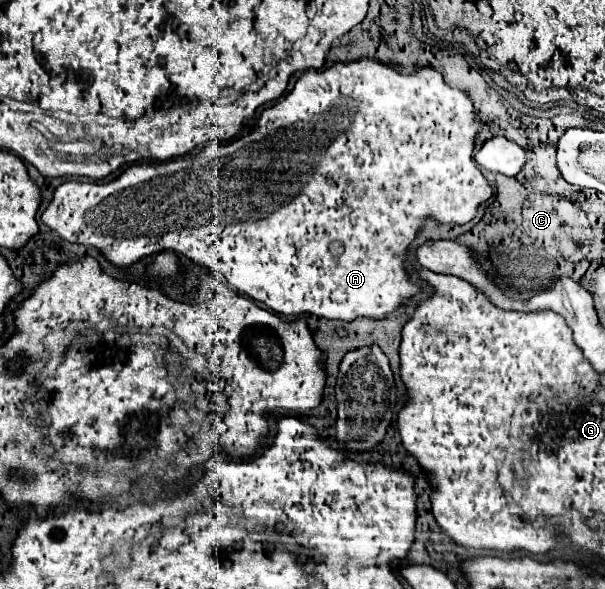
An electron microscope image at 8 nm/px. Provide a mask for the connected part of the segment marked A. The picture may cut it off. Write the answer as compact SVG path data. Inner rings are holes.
M377 59L337 63L329 69L310 69L297 79L294 89L289 94L262 112L256 126L259 137L251 143L238 143L238 139L227 145L211 143L195 155L187 155L167 163L131 165L119 177L103 183L65 181L59 187L55 187L53 197L41 215L41 221L53 231L57 231L65 241L97 247L105 255L105 259L109 259L117 267L129 267L139 257L169 249L175 251L177 255L189 257L193 263L205 265L211 273L223 275L229 281L229 285L235 287L239 293L265 303L271 311L279 315L311 313L327 319L353 321L357 317L381 317L381 315L385 317L395 307L399 307L405 297L411 297L419 291L415 285L409 283L403 271L405 269L403 261L405 261L405 251L411 245L417 231L423 227L425 217L433 217L439 223L461 225L471 221L477 213L477 207L493 195L491 185L487 183L477 163L473 161L473 141L475 135L479 133L479 123L473 111L473 103L467 93L449 87L443 81L441 73L437 73L435 69L419 69L411 75L399 75L393 67L387 67ZM335 241L343 245L341 255L333 255L329 249L329 245Z

